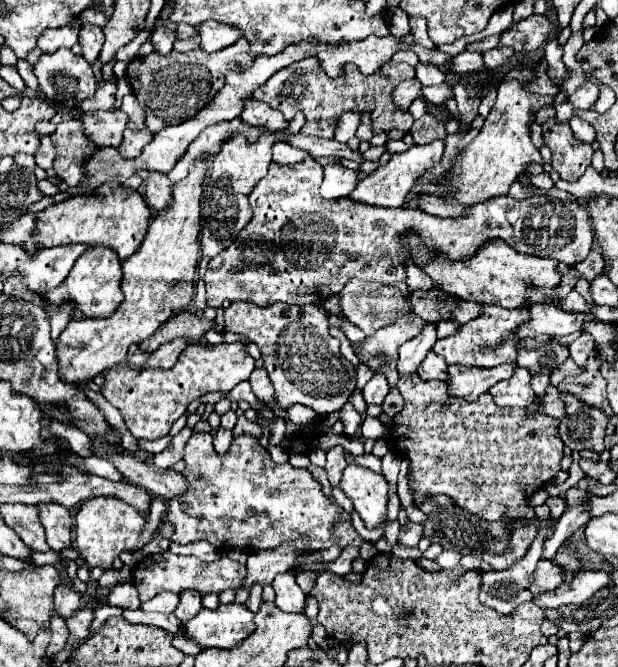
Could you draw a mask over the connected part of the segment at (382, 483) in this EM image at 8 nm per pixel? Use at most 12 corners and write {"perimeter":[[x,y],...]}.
{"perimeter":[[347,465],[343,493],[367,529],[381,527],[397,543],[399,523],[387,519],[387,481]]}

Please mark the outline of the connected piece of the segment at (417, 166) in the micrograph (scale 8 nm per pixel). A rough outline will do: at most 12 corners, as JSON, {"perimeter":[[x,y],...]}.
{"perimeter":[[443,141],[393,155],[351,199],[401,207],[415,181],[441,161]]}

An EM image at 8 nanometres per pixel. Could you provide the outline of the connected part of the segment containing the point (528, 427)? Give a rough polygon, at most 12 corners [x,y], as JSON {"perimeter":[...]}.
{"perimeter":[[399,377],[389,443],[419,505],[535,515],[559,419]]}

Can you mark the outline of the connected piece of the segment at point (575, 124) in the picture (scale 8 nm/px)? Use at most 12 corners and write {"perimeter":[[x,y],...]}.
{"perimeter":[[571,117],[569,125],[581,143],[593,143],[595,131],[579,117]]}

